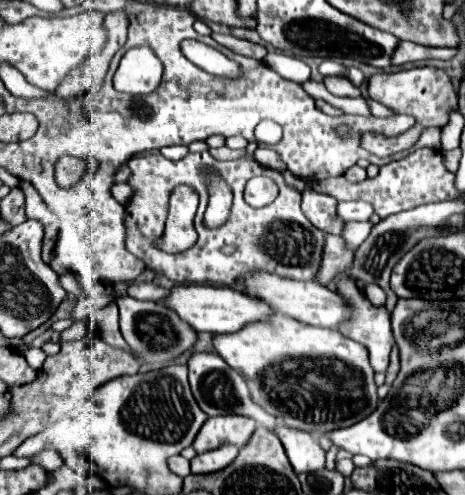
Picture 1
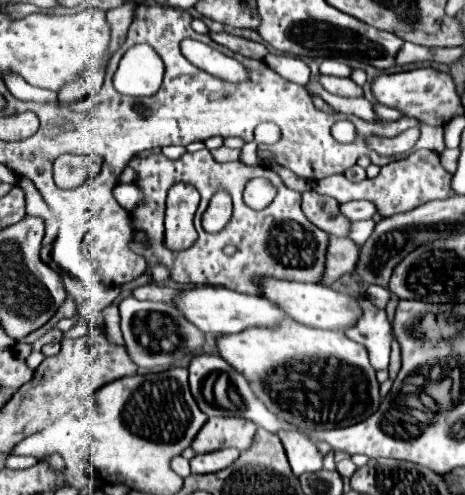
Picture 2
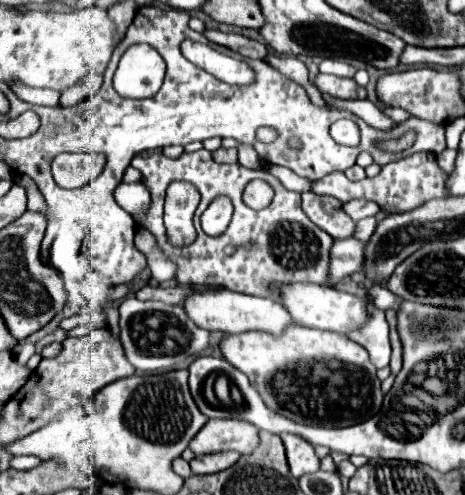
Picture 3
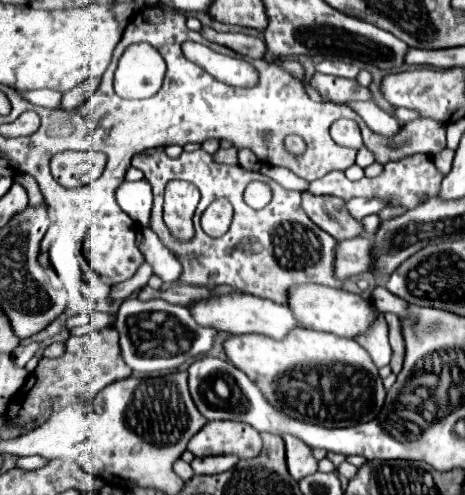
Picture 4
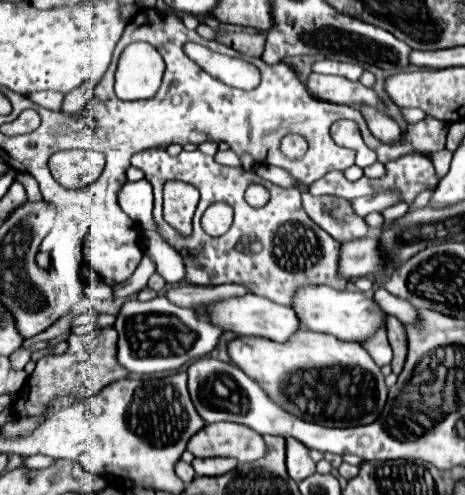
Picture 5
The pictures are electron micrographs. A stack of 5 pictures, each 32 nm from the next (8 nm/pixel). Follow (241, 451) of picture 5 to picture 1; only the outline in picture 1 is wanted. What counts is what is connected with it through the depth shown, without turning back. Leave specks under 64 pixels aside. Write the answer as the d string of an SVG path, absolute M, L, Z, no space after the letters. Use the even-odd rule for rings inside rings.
M228 414L222 418L208 418L200 428L192 446L198 454L216 450L224 444L236 444L240 448L248 442L248 436L252 436L254 430L256 430L256 420L248 416Z

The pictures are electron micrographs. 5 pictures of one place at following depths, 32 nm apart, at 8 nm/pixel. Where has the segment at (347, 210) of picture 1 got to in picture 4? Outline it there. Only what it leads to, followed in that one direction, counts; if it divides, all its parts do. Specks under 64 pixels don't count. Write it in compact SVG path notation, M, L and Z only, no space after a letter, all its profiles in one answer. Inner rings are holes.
M354 198L350 202L346 202L346 208L350 212L352 218L356 220L362 220L364 216L370 216L370 214L378 214L382 208L386 208L384 200L368 200L368 198Z

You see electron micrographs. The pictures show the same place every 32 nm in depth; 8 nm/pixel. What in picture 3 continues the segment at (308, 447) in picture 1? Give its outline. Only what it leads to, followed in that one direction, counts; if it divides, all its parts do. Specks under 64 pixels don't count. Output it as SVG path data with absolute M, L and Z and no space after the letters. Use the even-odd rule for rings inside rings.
M286 432L280 434L280 438L282 438L284 448L286 448L290 470L296 478L302 474L320 470L320 458L316 456L314 446L308 440L304 440L298 434L286 434Z

